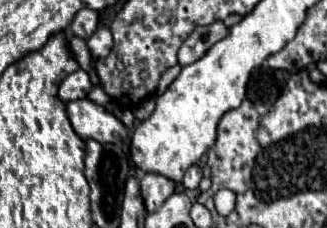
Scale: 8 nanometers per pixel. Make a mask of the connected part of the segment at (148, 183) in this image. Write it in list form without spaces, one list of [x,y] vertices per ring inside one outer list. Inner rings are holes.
[[[147,172],[147,174],[141,178],[141,196],[143,196],[143,200],[145,200],[147,212],[157,210],[173,192],[175,192],[173,180],[165,178],[165,176],[161,176],[161,174]]]

